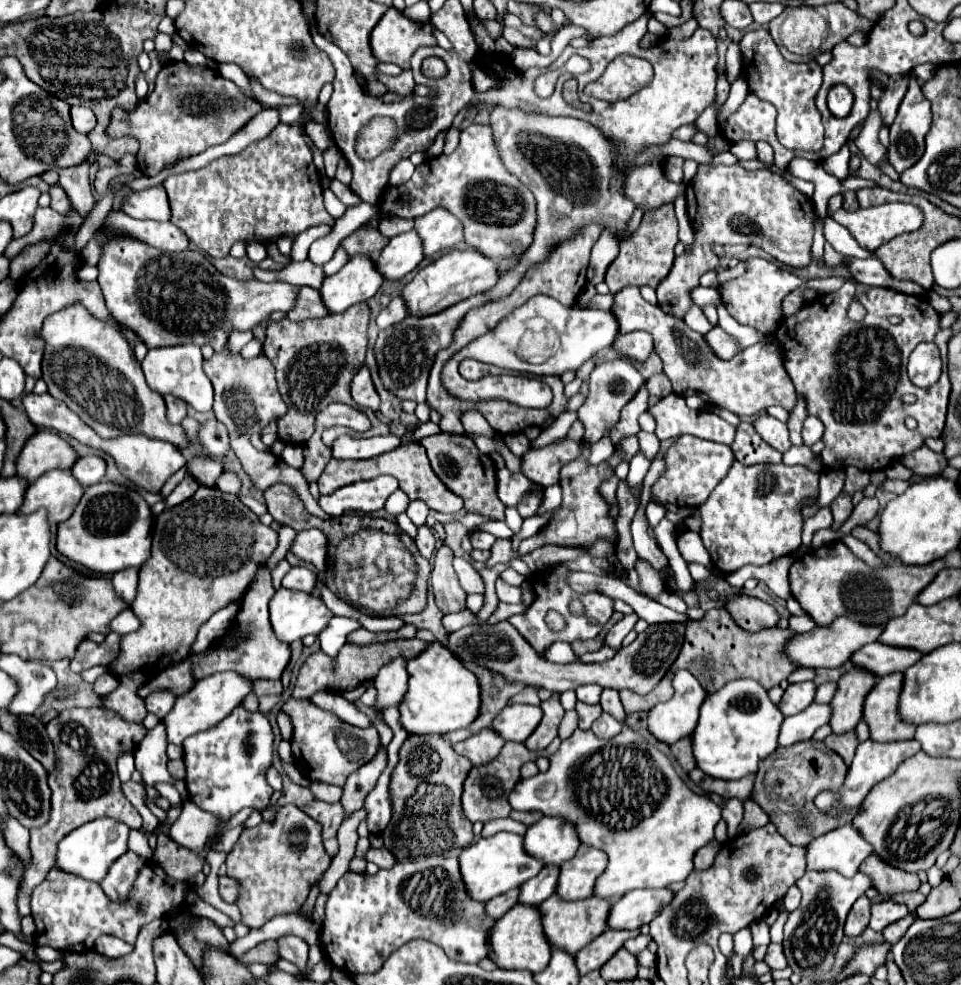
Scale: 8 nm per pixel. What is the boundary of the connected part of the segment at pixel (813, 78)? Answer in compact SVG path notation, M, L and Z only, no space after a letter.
M767 29L745 33L741 39L743 73L749 81L749 91L767 99L777 107L776 134L787 149L796 151L819 151L823 147L822 117L815 107L815 95L821 87L821 67L815 59L807 63L787 61Z

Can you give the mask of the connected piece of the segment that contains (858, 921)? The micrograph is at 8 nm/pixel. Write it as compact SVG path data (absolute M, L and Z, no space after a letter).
M861 895L849 911L849 917L845 923L845 935L857 937L869 925L869 909L871 909L871 901L865 895Z

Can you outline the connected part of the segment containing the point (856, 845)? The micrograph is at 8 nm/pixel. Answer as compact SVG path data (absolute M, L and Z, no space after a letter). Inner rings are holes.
M839 827L815 841L807 847L807 871L835 869L847 877L859 871L859 865L867 855L871 855L873 847L863 839L863 835L853 827Z

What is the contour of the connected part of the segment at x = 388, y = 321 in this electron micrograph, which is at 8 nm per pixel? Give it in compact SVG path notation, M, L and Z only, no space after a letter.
M395 297L395 299L389 303L389 307L385 307L385 309L379 313L377 325L379 325L379 329L387 329L387 327L403 321L407 315L409 315L409 311L407 311L407 305L405 305L403 297Z

